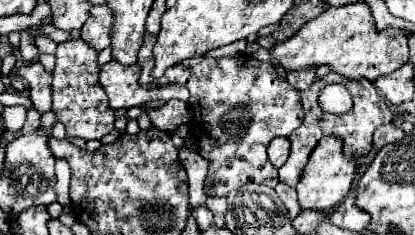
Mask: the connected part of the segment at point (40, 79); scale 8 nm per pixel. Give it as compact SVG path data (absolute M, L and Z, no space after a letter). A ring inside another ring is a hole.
M40 62L24 66L24 68L16 68L16 74L22 76L26 80L26 84L30 86L30 100L36 106L36 110L40 114L50 110L52 104L52 90L50 90L50 82L52 82L52 72L48 72Z

